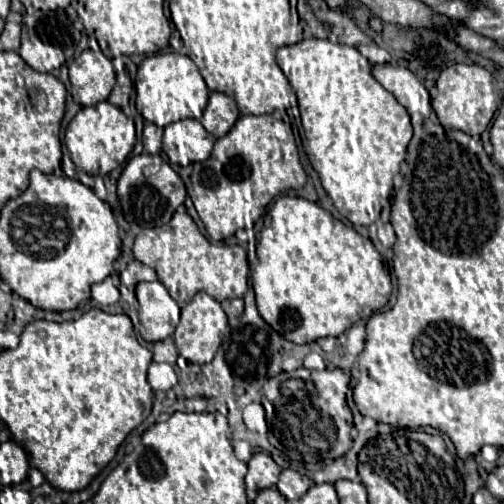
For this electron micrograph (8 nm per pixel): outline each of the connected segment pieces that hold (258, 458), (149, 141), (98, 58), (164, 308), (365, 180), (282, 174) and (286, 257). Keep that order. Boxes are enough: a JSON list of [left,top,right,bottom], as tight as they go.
[[245,452,281,492],[142,124,163,154],[69,50,115,106],[137,282,180,342],[277,38,413,226],[191,114,305,240],[253,195,391,344]]

